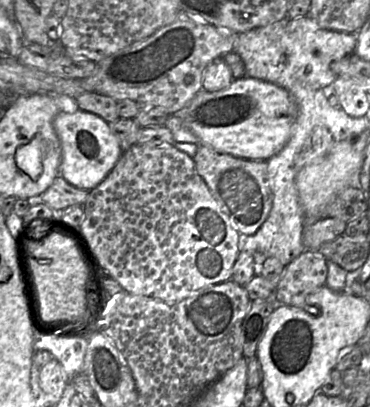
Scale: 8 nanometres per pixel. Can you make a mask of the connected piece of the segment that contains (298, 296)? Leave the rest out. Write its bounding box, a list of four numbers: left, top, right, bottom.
[276,249,327,307]

